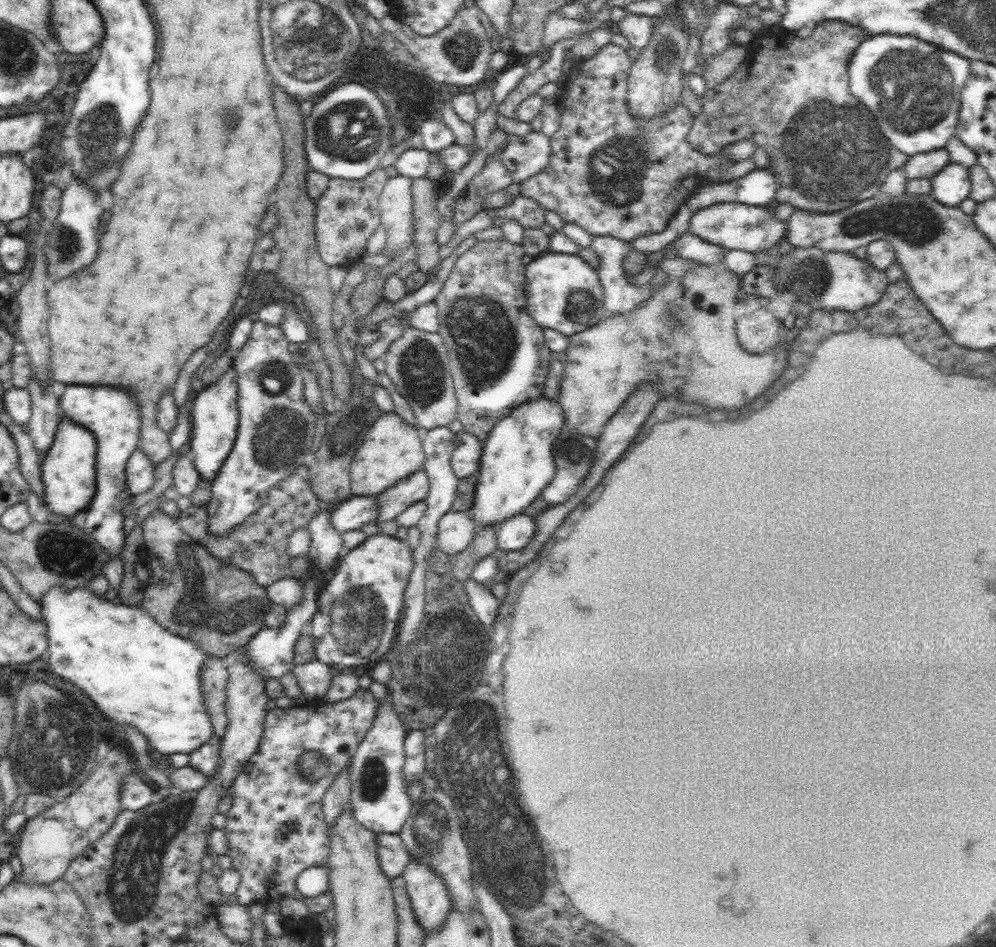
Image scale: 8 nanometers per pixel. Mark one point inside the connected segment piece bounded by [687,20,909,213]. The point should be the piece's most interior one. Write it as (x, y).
(807, 108)

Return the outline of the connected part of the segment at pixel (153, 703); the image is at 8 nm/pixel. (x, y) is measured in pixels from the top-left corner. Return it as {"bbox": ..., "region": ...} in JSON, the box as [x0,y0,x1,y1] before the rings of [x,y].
{"bbox":[41,586,215,758],"region":[[[62,586],[50,588],[42,598],[41,611],[48,625],[46,665],[63,680],[74,682],[86,692],[110,722],[137,728],[146,736],[147,746],[153,755],[166,758],[177,752],[190,754],[215,734],[208,707],[204,703],[206,697],[200,677],[209,654],[200,649],[196,642],[165,629],[146,610],[109,601],[104,596],[94,594],[88,586],[74,588],[70,592],[66,592]]]}

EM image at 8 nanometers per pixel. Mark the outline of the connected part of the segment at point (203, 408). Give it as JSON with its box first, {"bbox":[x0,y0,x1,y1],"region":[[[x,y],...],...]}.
{"bbox":[186,366,238,481],"region":[[[234,366],[220,377],[211,386],[198,391],[191,398],[189,409],[192,420],[192,440],[186,451],[191,455],[200,478],[214,481],[218,472],[223,468],[224,462],[234,446],[237,436],[238,418],[238,372]]]}

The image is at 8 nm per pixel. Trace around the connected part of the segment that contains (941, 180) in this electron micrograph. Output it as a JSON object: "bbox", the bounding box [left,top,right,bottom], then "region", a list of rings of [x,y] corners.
{"bbox":[930,162,972,206],"region":[[[950,162],[930,181],[932,195],[944,205],[959,206],[962,200],[970,196],[972,183],[969,168],[964,165]]]}

